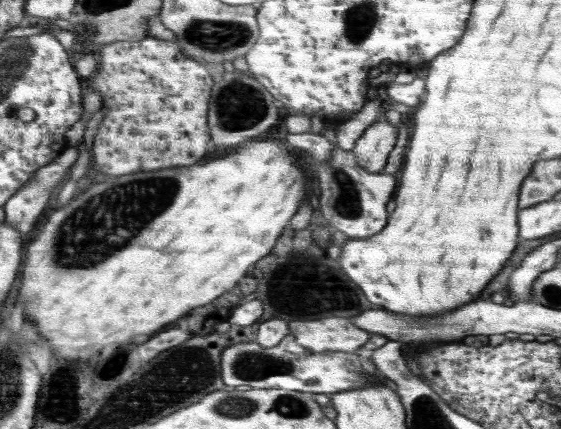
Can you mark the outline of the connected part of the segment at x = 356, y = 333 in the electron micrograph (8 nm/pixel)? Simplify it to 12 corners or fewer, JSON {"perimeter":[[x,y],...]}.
{"perimeter":[[334,316],[287,327],[296,345],[350,352],[366,344],[366,330]]}

